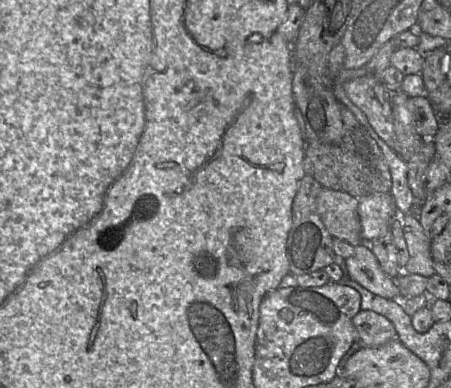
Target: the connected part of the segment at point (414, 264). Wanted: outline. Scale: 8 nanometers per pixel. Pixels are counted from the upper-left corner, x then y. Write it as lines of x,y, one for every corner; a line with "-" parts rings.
415,212
402,217
402,230
408,250
408,262
403,273
418,274
430,278
435,274
431,255
430,241
425,235

